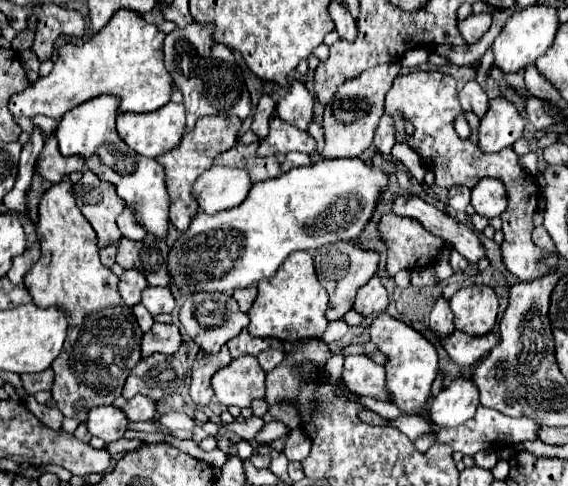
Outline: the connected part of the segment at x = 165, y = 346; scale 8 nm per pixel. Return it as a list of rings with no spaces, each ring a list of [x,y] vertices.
[[[155,323],[151,331],[143,335],[141,353],[143,357],[149,357],[153,353],[173,355],[181,347],[181,335],[179,329],[173,323]]]

